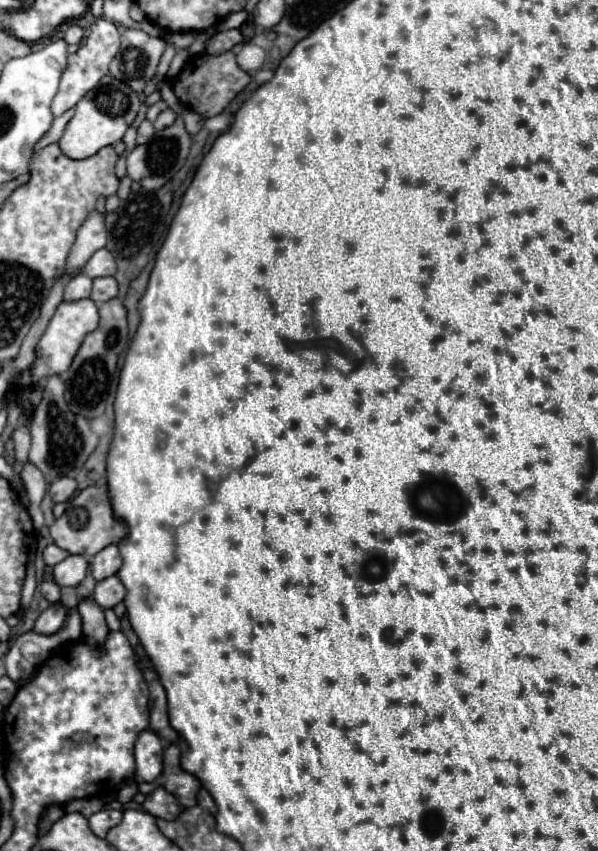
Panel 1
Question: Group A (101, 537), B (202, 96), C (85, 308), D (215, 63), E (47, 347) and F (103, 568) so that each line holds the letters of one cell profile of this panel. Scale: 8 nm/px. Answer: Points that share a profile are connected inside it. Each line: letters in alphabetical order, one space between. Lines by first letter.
A
B D
C E
F

